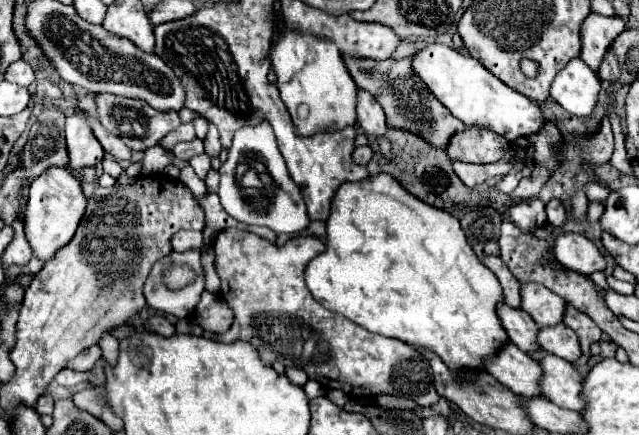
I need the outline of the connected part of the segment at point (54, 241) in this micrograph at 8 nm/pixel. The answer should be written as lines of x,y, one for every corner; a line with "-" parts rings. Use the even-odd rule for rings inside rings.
54,166
42,172
42,176
38,176
30,184
30,198
24,218
26,238
32,246
34,256
40,260
50,260
58,248
66,246
72,240
84,216
84,210
86,210
86,198
82,194
82,186
78,180
74,180
74,176
70,176
66,168

